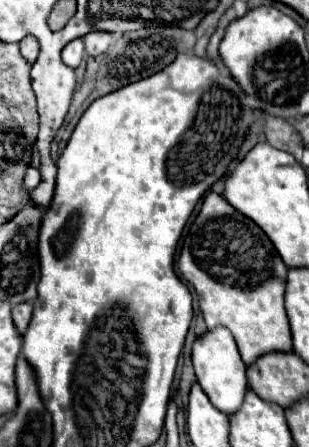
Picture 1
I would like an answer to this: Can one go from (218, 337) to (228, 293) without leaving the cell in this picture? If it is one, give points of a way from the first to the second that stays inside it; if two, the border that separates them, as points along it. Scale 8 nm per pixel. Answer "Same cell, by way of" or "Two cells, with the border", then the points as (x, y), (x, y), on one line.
Two cells, with the border (208, 329), (213, 330), (216, 327), (228, 328), (237, 343), (239, 354), (246, 366)

